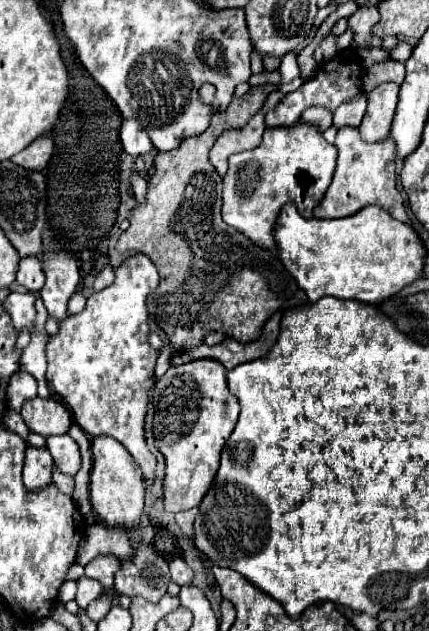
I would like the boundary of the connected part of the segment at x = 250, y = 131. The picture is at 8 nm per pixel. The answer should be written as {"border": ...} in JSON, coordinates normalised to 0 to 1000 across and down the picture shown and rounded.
{"border":[[[653,141],[639,144],[620,166],[611,170],[611,176],[601,182],[592,182],[573,201],[564,204],[531,204],[527,211],[517,211],[508,217],[508,223],[499,227],[499,233],[490,236],[490,258],[503,265],[508,277],[522,281],[527,268],[531,268],[531,249],[555,242],[555,239],[573,239],[573,236],[592,236],[597,230],[611,227],[611,211],[620,204],[615,198],[615,182],[625,173],[639,173],[648,166],[648,160],[657,160],[657,154],[667,154]]]}

